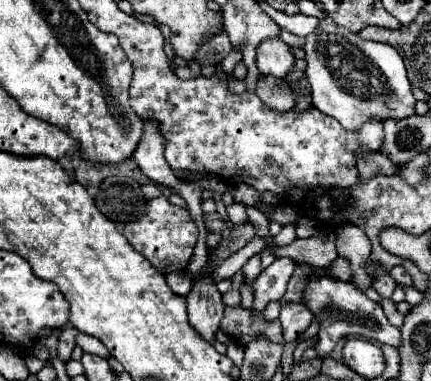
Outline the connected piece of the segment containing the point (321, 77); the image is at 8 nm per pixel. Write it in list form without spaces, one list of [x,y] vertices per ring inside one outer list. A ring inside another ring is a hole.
[[[325,17],[317,31],[307,37],[305,53],[305,75],[311,85],[313,105],[317,103],[319,111],[337,119],[345,129],[359,131],[363,123],[371,119],[405,119],[415,113],[415,97],[411,93],[405,63],[395,47],[363,41]]]

